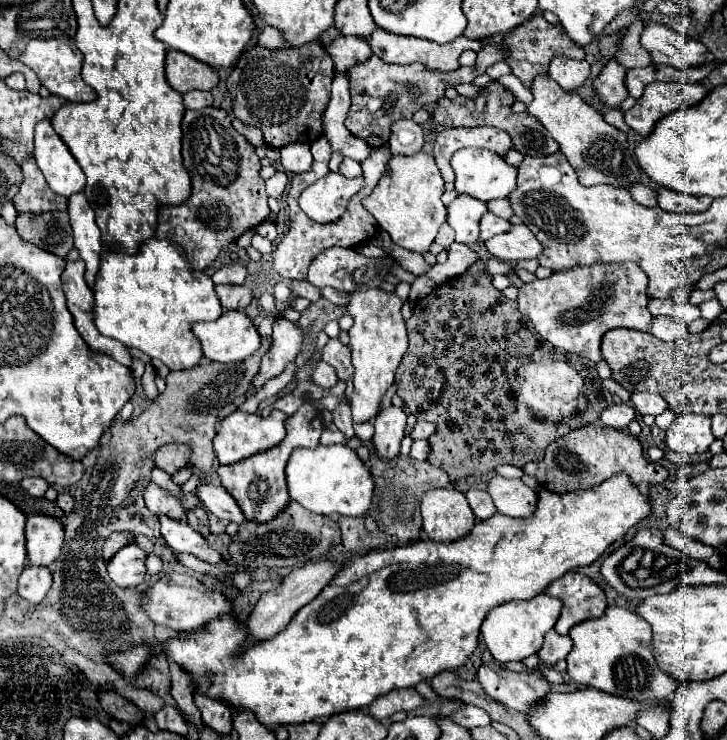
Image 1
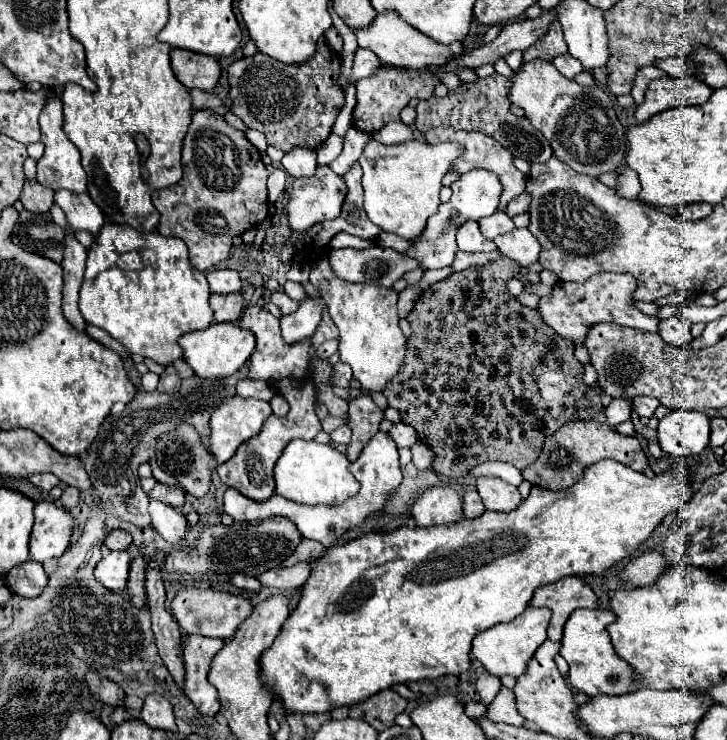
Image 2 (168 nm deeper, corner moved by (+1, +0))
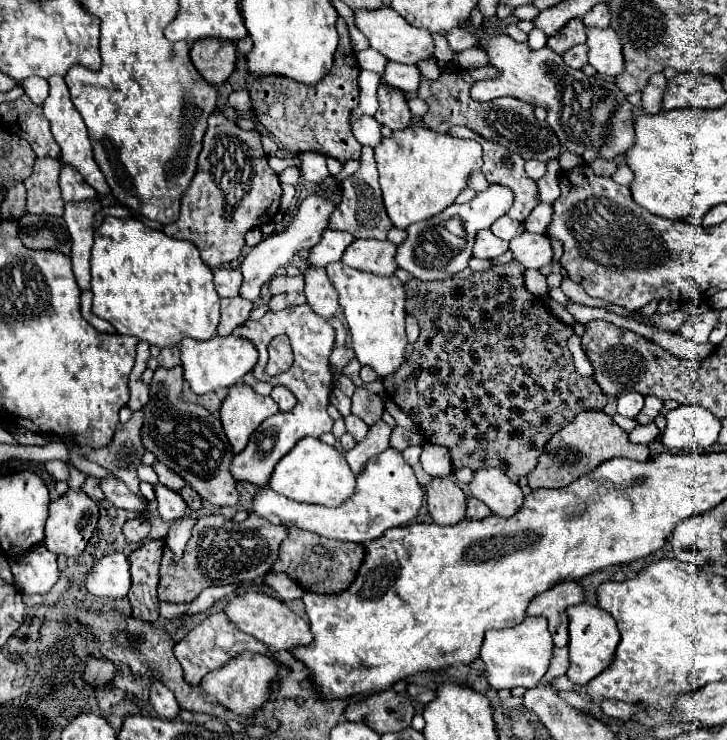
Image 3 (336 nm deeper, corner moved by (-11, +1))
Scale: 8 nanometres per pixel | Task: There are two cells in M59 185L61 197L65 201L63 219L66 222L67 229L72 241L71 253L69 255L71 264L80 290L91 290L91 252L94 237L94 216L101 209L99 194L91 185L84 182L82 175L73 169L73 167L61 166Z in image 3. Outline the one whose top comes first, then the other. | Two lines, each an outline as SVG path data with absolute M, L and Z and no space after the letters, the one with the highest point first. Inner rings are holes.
M61 166L59 185L61 197L67 203L97 202L99 194L84 182L82 175L73 167Z
M84 201L83 203L65 202L63 219L72 241L69 255L80 290L91 290L91 252L94 237L94 216L101 209L101 203Z

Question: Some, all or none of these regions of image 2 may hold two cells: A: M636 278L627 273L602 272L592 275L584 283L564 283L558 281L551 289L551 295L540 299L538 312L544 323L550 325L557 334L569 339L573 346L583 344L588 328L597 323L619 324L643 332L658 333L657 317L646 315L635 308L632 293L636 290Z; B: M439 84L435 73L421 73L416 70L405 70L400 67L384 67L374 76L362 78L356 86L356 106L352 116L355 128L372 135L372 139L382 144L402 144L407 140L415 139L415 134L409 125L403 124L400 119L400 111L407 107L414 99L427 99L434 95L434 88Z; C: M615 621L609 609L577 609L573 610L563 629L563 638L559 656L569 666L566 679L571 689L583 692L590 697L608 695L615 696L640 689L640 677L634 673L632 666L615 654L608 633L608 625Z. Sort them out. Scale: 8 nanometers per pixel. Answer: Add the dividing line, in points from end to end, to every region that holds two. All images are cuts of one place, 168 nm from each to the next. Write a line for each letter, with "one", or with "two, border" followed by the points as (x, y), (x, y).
A: one
B: two, border (400, 121), (386, 123), (372, 135)
C: one

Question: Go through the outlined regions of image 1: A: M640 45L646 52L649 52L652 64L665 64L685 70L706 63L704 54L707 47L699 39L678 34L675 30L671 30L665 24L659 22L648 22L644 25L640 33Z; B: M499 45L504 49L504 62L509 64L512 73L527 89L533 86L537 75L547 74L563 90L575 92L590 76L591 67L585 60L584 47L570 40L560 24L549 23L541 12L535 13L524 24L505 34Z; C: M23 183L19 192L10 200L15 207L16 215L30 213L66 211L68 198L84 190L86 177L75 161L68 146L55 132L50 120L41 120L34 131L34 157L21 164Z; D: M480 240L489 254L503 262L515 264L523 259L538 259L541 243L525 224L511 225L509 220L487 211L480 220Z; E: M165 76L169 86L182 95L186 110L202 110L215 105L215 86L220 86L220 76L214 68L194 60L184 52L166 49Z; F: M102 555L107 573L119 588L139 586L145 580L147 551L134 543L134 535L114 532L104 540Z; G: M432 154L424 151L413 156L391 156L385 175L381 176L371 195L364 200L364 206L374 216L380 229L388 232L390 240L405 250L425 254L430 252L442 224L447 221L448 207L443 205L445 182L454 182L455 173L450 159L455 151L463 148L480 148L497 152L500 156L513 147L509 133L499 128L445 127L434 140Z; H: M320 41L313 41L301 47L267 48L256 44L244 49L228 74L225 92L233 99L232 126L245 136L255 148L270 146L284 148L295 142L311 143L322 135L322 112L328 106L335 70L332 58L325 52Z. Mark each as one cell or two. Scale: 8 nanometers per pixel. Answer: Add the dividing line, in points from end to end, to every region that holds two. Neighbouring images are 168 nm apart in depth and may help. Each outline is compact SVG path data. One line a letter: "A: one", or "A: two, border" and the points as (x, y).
A: one
B: two, border (584, 59), (557, 55), (549, 62), (547, 73)
C: two, border (34, 157), (36, 166), (48, 187), (67, 198)
D: two, border (512, 226), (506, 231), (493, 235), (485, 242)
E: two, border (212, 91), (191, 90), (186, 91), (182, 95)
F: two, border (133, 543), (124, 545), (106, 563)
G: two, border (432, 154), (438, 168), (444, 182)
H: two, border (233, 118), (237, 117), (245, 123), (254, 125), (261, 133), (266, 145)

